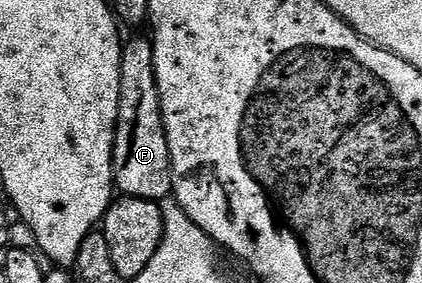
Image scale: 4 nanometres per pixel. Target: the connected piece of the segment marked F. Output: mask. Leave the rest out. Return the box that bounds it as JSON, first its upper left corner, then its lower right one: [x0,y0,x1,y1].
[115,36,172,202]

